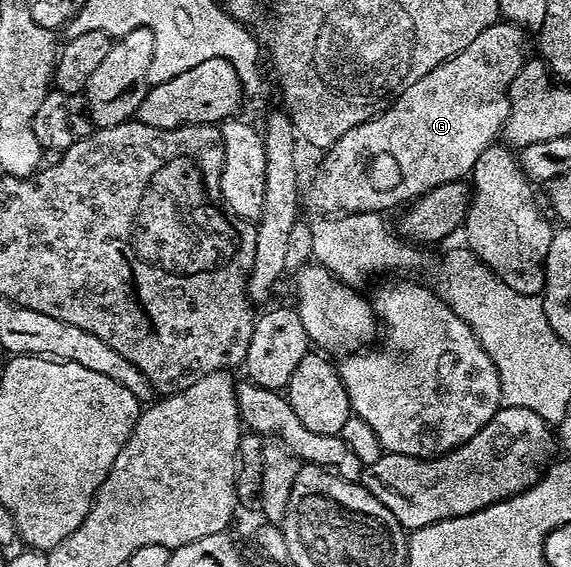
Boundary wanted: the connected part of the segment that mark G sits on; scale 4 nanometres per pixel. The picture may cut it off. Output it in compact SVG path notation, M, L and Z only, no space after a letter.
M491 24L470 42L470 46L466 46L466 50L434 66L430 74L422 74L414 86L406 86L404 93L379 116L346 130L346 134L323 153L324 161L308 188L308 200L320 211L317 213L383 213L384 208L399 209L439 184L463 181L482 152L501 135L508 113L512 111L508 91L529 55L528 40L524 36L527 36L525 29L518 24Z

